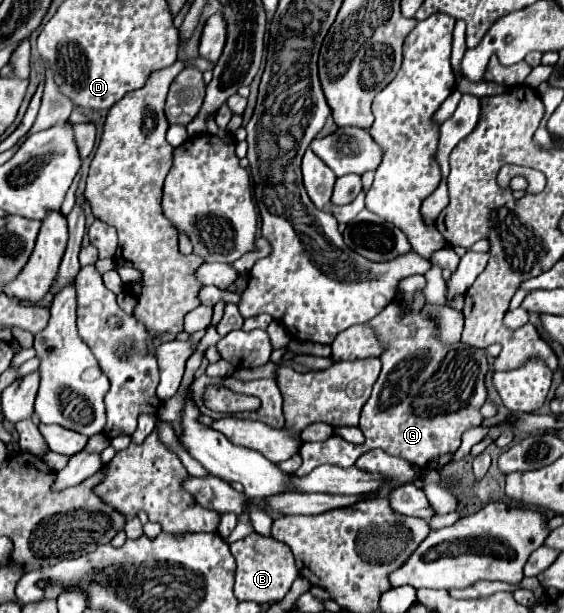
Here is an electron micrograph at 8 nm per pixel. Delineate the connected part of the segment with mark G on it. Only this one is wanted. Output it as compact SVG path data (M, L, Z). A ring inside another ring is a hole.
M412 275L400 283L400 295L392 301L376 319L372 327L384 341L386 351L382 359L382 373L374 383L374 391L362 409L360 429L366 437L364 445L352 445L338 435L324 443L304 443L300 449L302 465L296 475L304 477L320 463L338 467L352 467L354 461L374 447L384 449L390 455L398 455L412 465L424 469L432 457L456 453L460 437L466 429L482 423L480 407L486 403L488 391L484 375L490 371L488 355L484 349L470 347L466 343L444 345L434 319L424 317L422 311L410 311L408 303L416 291L424 291L426 277ZM406 311L404 317L400 313ZM450 363L450 377L448 377ZM466 381L466 383L460 383Z

